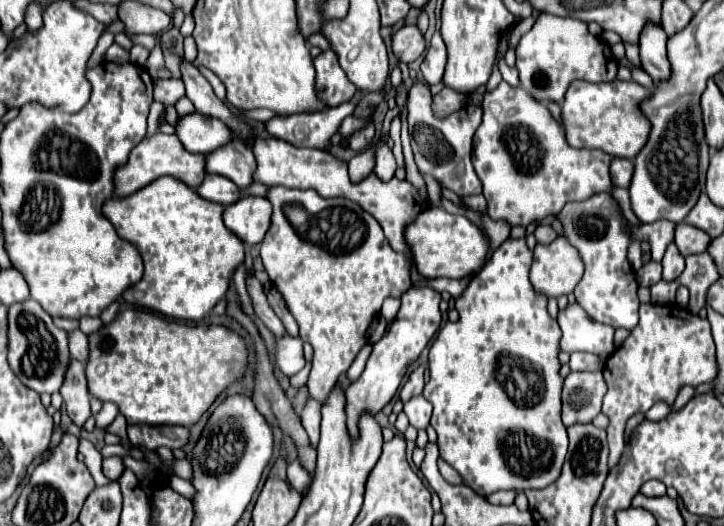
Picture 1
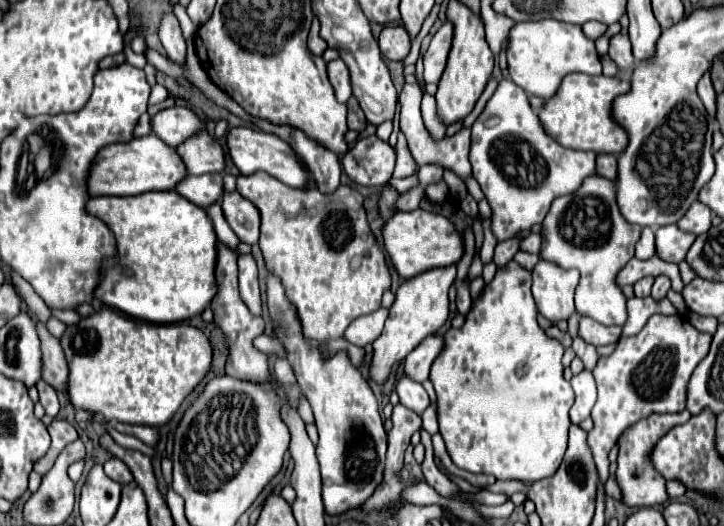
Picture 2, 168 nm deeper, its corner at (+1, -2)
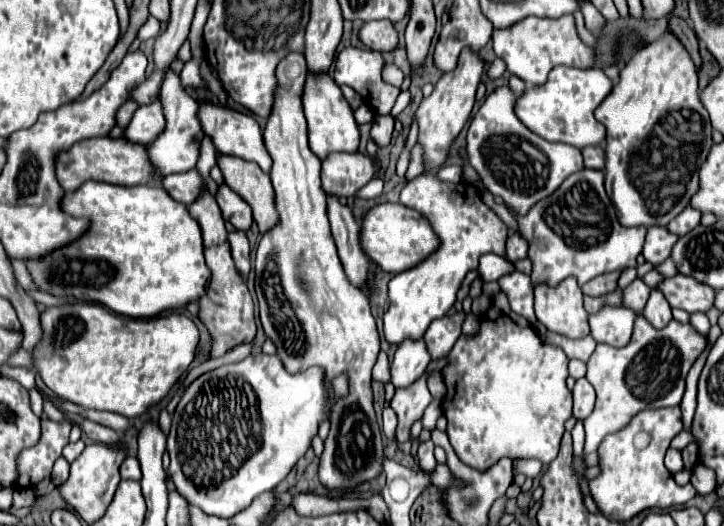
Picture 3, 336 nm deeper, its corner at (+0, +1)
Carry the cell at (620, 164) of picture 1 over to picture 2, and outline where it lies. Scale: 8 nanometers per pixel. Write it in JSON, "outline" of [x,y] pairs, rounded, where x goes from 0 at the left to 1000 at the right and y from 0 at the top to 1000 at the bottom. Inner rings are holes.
{"outline":[[[825,295],[825,333],[852,344],[852,298],[849,295]]]}

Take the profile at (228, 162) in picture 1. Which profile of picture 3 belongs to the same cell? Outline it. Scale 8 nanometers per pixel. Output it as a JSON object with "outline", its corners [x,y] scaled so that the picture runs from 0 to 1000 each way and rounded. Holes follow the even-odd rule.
{"outline":[[[238,129],[227,144],[218,190],[221,190],[224,209],[227,209],[229,240],[227,240],[224,255],[218,255],[218,262],[213,270],[202,274],[202,293],[204,293],[207,316],[213,316],[215,335],[232,335],[232,331],[240,331],[240,327],[260,327],[260,323],[271,319],[273,293],[276,293],[276,266],[282,262],[282,251],[279,251],[276,232],[271,224],[273,198],[254,171],[254,163],[249,156],[249,141],[240,137]]]}

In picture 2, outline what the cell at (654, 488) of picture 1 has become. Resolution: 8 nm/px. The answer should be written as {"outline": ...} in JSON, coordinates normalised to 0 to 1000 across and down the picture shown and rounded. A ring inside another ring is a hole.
{"outline":[[[941,781],[941,785],[924,785],[924,789],[896,789],[888,800],[880,800],[877,808],[866,812],[860,819],[860,827],[855,831],[855,857],[852,869],[852,918],[860,933],[860,956],[869,964],[905,964],[905,960],[916,960],[924,945],[919,933],[919,911],[902,895],[902,888],[894,876],[894,865],[899,861],[902,846],[932,808],[941,808],[946,800],[952,800],[954,785],[952,781]]]}

